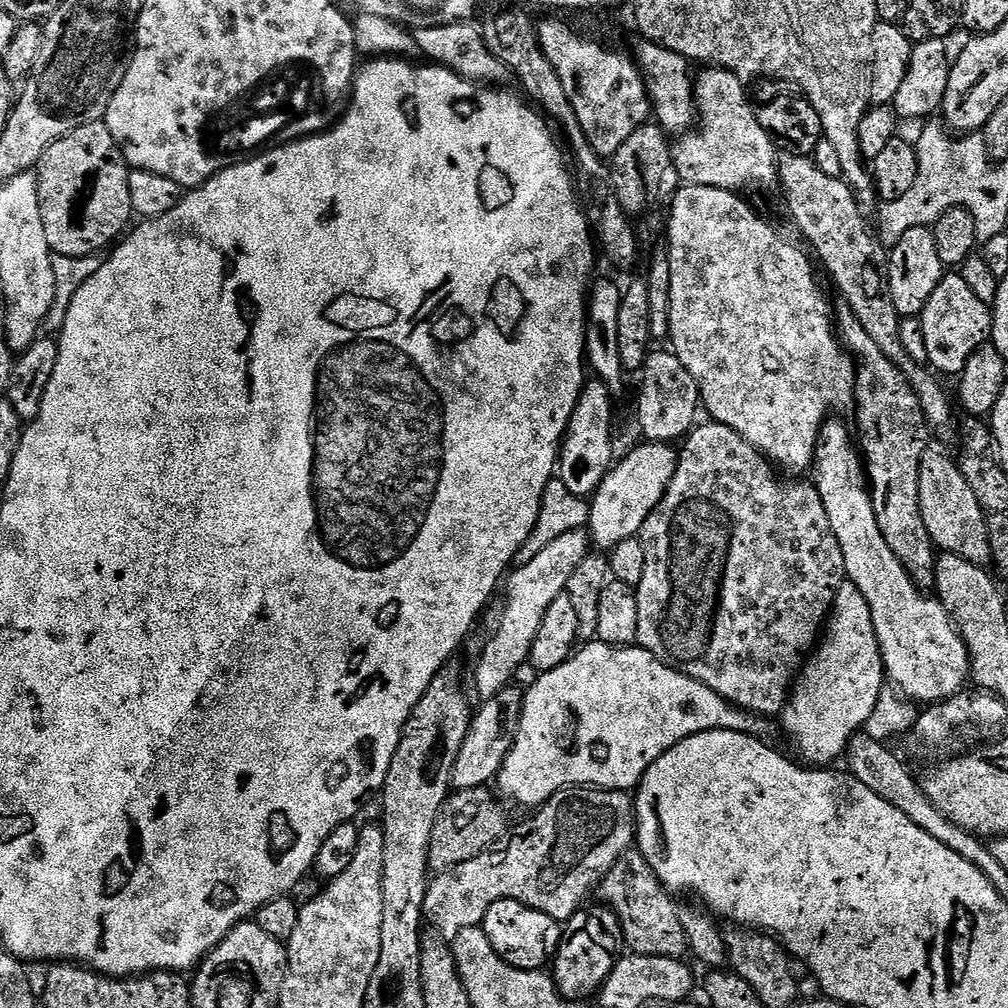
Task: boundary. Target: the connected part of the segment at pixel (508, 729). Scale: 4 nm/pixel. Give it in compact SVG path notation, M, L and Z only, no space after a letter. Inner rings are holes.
M504 687L496 696L485 699L480 704L480 709L475 709L466 742L462 742L462 750L454 762L453 789L482 788L491 785L491 780L493 783L499 777L500 768L506 762L508 753L512 751L512 743L516 741L516 732L520 729L520 715L524 709L524 692L514 687Z

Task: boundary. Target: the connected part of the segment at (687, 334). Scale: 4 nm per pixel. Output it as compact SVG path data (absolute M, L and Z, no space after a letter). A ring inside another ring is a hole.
M684 184L683 186L680 186L680 189L676 192L676 197L672 200L672 213L669 214L668 220L666 216L666 236L668 232L666 247L668 249L668 257L670 258L670 310L668 311L668 335L670 337L670 348L682 362L682 366L686 366L686 370L690 370L690 374L694 378L694 382L700 391L700 402L703 411L705 413L708 411L709 414L712 415L709 417L711 417L715 423L730 426L746 442L750 442L750 446L757 448L757 450L760 451L760 455L763 456L765 460L775 465L777 469L785 468L788 472L807 473L812 467L812 456L816 452L816 439L818 438L820 429L823 428L826 423L826 417L824 417L824 415L826 415L831 408L844 408L847 404L851 405L853 403L854 389L856 386L856 361L852 359L848 349L840 343L840 338L834 323L834 308L831 303L828 305L828 300L824 297L824 292L820 289L819 282L816 281L816 272L812 269L812 264L814 265L813 257L809 255L807 251L804 253L802 249L795 248L790 241L783 240L783 238L776 233L775 226L767 224L767 222L764 221L763 218L760 217L759 214L743 200L744 198L745 197L743 195L735 192L727 192L721 188L715 188L714 186L694 186L693 184Z

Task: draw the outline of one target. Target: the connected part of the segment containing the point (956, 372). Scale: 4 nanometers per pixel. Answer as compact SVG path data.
M946 274L940 279L918 318L922 322L922 334L926 334L928 364L937 373L945 372L952 378L959 377L966 362L970 362L970 354L989 343L992 334L990 305L982 302L959 274Z

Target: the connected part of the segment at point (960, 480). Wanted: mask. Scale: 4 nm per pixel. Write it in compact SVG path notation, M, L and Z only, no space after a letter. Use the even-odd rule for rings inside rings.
M935 450L925 452L918 474L918 498L922 522L926 522L932 543L940 552L958 554L958 558L966 558L966 562L981 566L991 561L992 551L984 511L978 498L974 498L974 490L970 490L970 482L966 482L959 463L953 457L951 460Z

